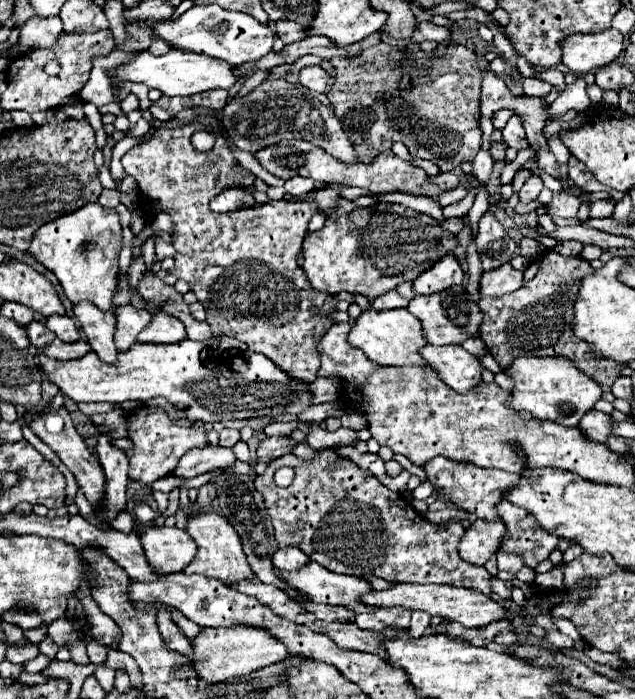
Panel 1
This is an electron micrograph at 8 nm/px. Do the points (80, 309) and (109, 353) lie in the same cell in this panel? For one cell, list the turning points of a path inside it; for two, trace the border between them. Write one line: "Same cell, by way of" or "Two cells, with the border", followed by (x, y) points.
Same cell, by way of (101, 329)

